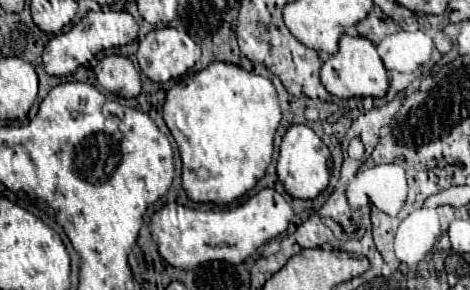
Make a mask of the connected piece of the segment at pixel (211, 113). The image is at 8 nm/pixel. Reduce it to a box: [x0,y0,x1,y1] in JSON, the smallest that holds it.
[164,63,280,203]

